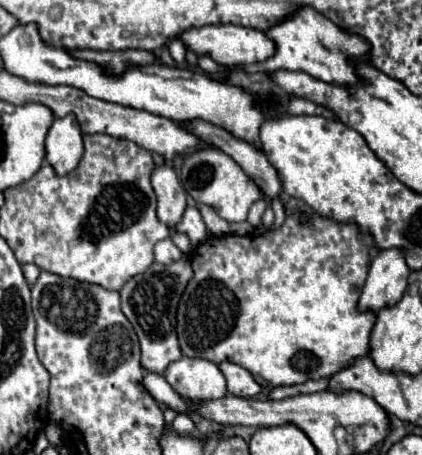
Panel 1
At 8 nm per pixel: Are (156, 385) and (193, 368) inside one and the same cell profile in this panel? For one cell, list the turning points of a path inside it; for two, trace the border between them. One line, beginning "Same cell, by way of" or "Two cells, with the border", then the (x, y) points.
Two cells, with the border (163, 376), (169, 382), (169, 385), (172, 385), (172, 388), (176, 390), (176, 392), (180, 394), (182, 398), (187, 399), (187, 403), (189, 404)

